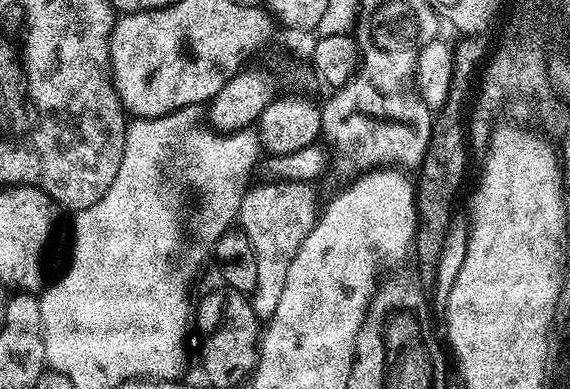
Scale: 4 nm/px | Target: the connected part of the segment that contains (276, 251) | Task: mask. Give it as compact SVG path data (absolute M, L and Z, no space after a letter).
M269 181L251 186L236 208L240 230L248 237L252 253L256 253L256 291L252 302L259 320L269 320L276 305L280 305L280 293L284 293L284 281L288 277L288 265L300 249L304 237L313 229L320 214L320 203L314 200L314 187L309 183Z

